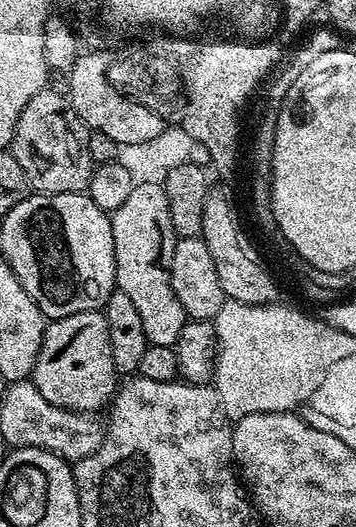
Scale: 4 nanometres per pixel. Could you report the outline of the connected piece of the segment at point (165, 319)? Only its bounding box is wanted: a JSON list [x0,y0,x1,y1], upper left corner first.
[112,183,188,347]

